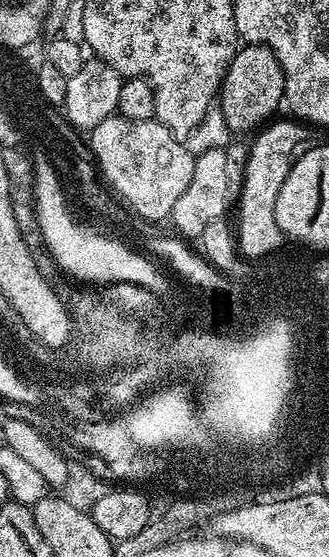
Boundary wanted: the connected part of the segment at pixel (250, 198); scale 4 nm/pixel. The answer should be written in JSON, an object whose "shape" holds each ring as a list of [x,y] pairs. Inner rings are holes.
{"shape":[[[268,127],[262,128],[253,139],[254,141],[249,141],[247,145],[249,154],[245,178],[235,201],[235,209],[237,205],[235,238],[242,258],[247,258],[252,253],[264,253],[266,249],[274,249],[282,245],[283,234],[275,219],[275,199],[279,199],[279,191],[283,191],[283,183],[293,166],[289,161],[277,161],[277,157],[273,157],[277,149],[269,149]]]}

